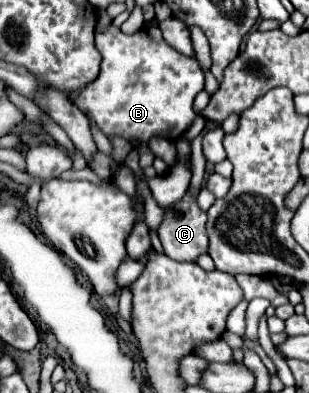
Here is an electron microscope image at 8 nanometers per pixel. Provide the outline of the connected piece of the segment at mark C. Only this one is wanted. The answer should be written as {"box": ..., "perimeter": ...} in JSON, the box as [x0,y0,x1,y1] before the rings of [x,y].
{"box":[157,190,207,262],"perimeter":[[[191,190],[185,192],[185,196],[171,208],[163,208],[165,216],[163,222],[157,230],[159,240],[163,244],[163,250],[167,256],[171,256],[173,260],[179,262],[195,262],[197,256],[207,252],[207,234],[205,234],[205,222],[207,222],[207,214],[199,208],[197,204],[197,194],[193,194]]]}

